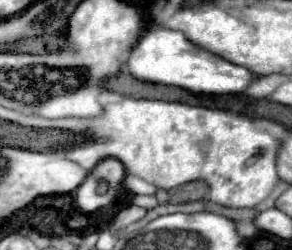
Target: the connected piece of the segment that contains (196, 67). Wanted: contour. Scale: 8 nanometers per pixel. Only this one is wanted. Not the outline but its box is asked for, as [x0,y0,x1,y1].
[128,29,254,95]

